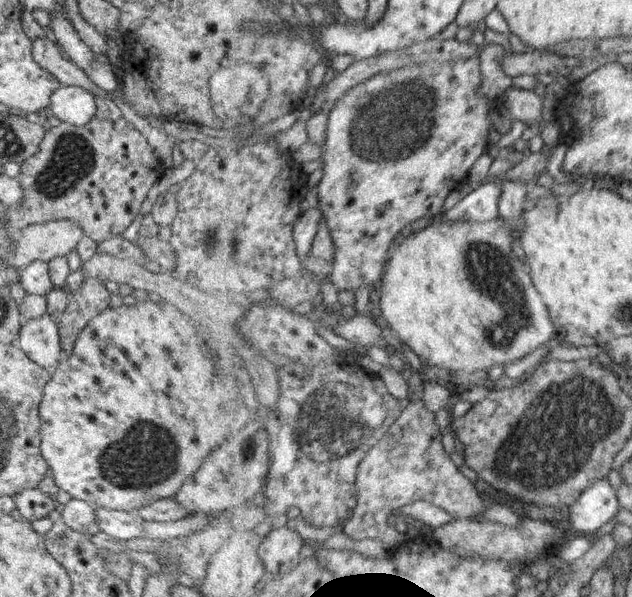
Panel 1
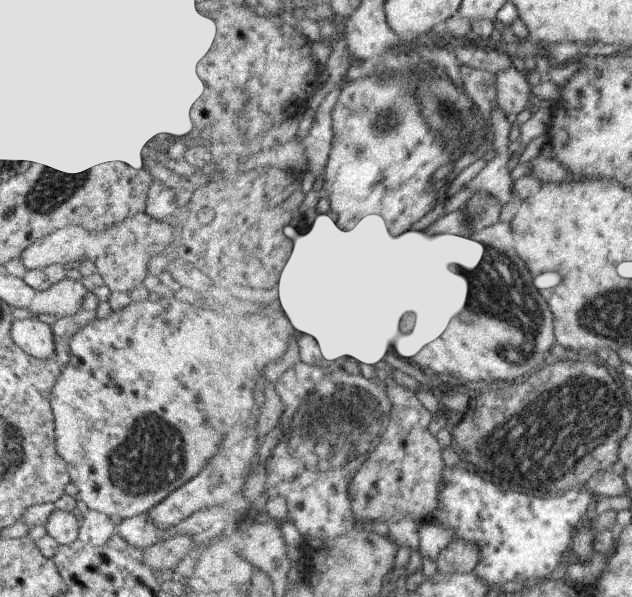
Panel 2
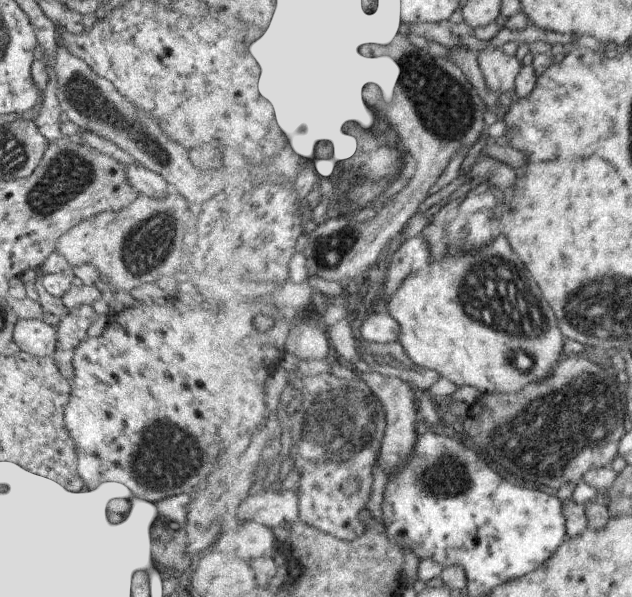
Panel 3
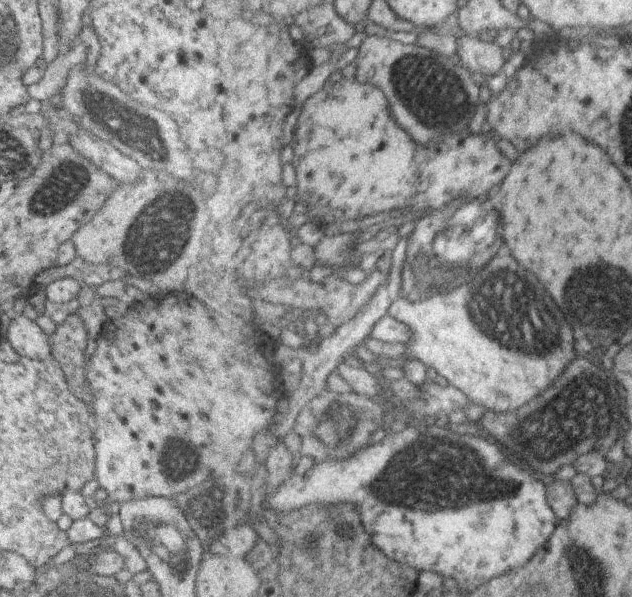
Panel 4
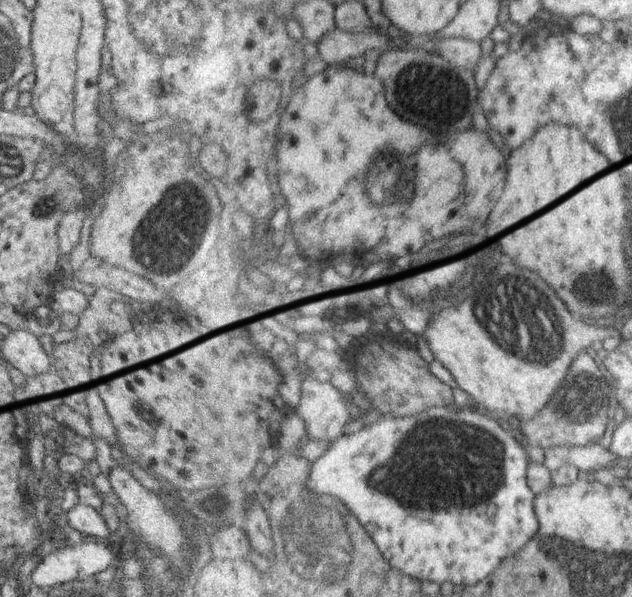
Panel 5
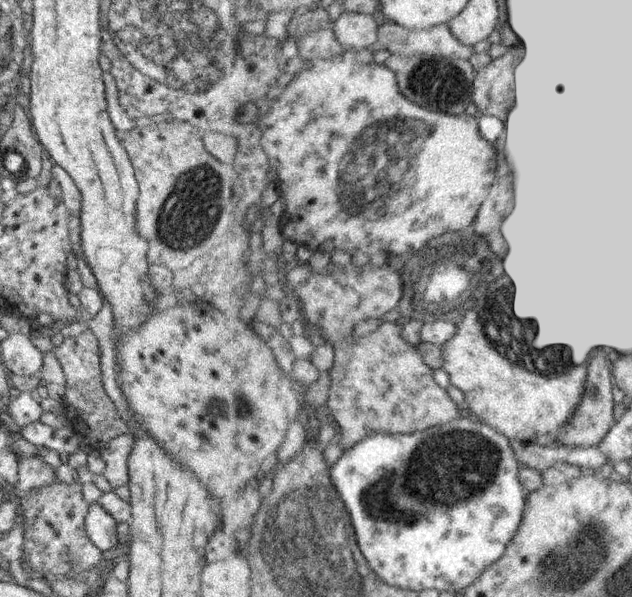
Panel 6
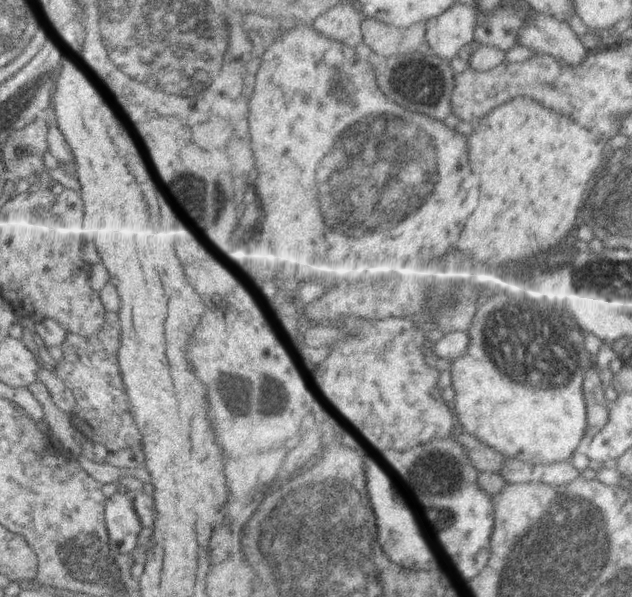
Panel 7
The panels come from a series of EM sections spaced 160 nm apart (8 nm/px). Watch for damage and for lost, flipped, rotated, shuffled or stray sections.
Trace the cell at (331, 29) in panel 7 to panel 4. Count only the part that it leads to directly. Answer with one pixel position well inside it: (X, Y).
(355, 7)

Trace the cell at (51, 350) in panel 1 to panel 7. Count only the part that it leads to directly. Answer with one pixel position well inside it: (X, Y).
(11, 363)

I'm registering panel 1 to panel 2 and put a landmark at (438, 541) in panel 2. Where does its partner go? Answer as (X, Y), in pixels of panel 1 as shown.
(441, 530)

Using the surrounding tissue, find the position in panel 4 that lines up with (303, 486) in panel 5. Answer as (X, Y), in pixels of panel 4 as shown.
(299, 490)

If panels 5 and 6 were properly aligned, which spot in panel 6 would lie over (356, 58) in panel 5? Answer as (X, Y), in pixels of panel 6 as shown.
(360, 57)

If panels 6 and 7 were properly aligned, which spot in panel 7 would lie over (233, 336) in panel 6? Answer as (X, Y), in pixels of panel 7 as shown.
(261, 327)

